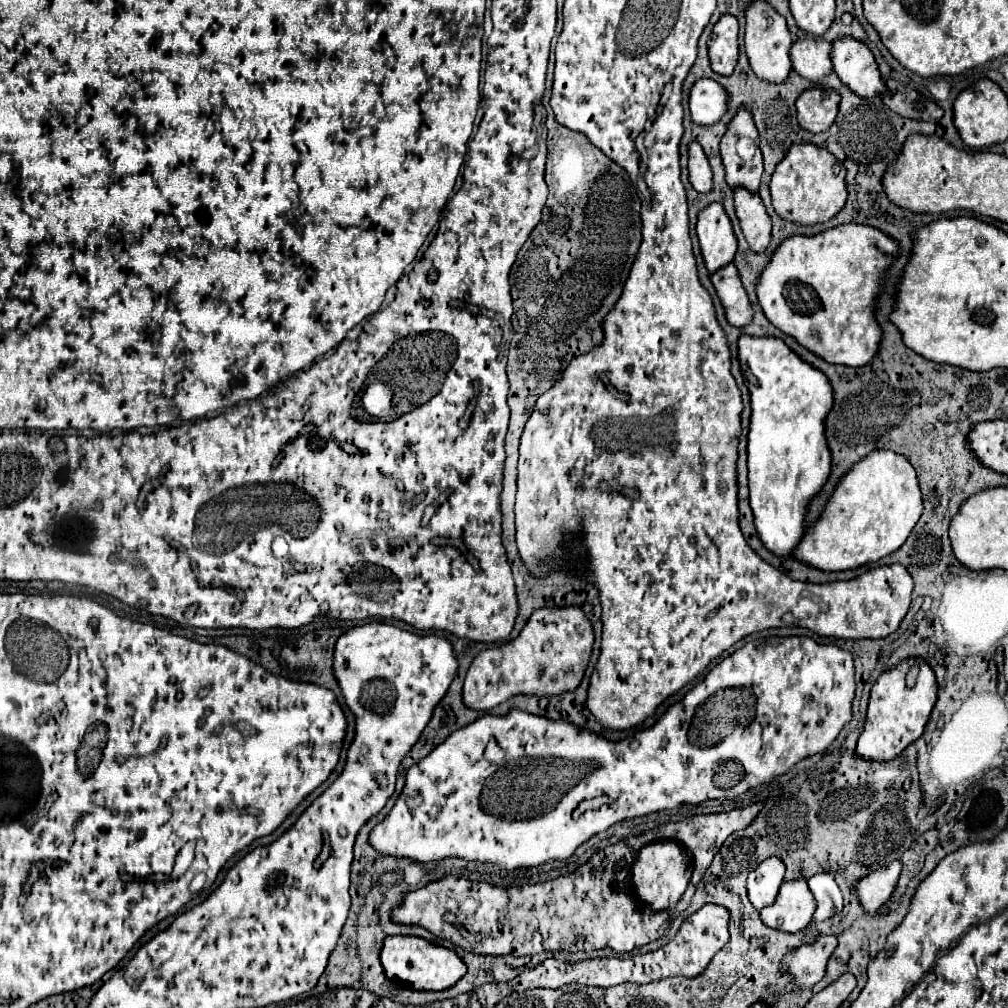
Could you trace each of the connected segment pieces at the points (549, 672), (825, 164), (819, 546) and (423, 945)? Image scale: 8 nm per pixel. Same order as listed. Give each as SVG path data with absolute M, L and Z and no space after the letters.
M539 609L523 631L499 647L479 653L465 677L463 701L467 707L487 711L515 695L555 695L575 691L587 669L593 629L581 609Z
M803 143L789 149L771 177L771 201L777 215L799 225L819 225L833 219L847 201L845 169L825 149Z
M879 449L855 463L841 479L821 519L805 533L793 557L823 571L847 571L895 553L923 511L919 479L901 453Z
M409 935L385 937L381 949L381 963L391 981L403 981L409 983L413 989L423 989L423 991L449 989L467 973L467 967L463 965L463 961L455 951L433 945L421 937L409 937Z

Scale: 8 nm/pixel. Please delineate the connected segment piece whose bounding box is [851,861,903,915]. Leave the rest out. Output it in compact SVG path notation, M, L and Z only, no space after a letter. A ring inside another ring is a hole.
M893 861L889 867L877 869L851 885L851 891L855 893L857 901L861 903L863 911L867 915L875 913L883 903L889 901L889 897L893 895L895 887L897 887L901 867L903 867L901 861Z

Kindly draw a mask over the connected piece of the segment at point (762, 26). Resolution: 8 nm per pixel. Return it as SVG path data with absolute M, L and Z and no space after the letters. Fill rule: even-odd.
M753 1L747 5L747 27L745 27L745 51L749 57L749 65L753 73L767 83L783 83L793 71L793 63L789 57L789 49L793 45L789 29L785 19L767 3L763 1Z

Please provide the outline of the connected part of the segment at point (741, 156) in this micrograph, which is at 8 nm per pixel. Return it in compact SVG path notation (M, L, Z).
M739 111L729 123L725 137L721 139L721 159L731 189L743 185L743 189L747 189L749 193L759 193L763 159L757 143L759 139L751 113Z

